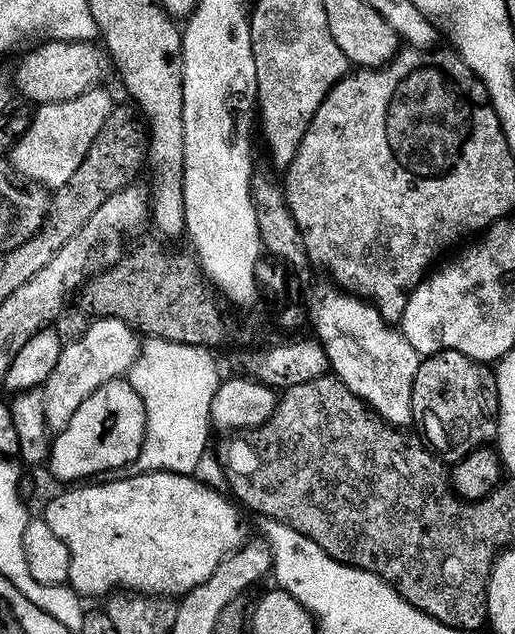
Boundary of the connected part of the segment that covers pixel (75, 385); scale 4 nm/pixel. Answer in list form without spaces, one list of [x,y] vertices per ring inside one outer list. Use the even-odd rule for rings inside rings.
[[[116,317],[94,318],[91,325],[75,341],[64,344],[57,365],[50,372],[49,379],[43,386],[45,395],[46,425],[50,432],[56,433],[68,426],[69,419],[81,405],[97,389],[105,383],[126,374],[141,344],[138,334]]]

